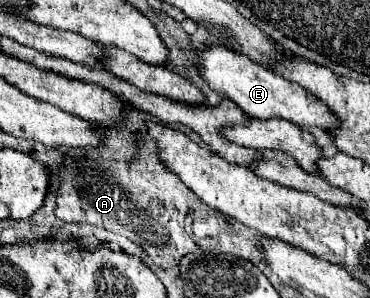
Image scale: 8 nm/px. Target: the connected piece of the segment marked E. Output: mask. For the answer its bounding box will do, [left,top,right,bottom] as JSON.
[197,43,341,133]

